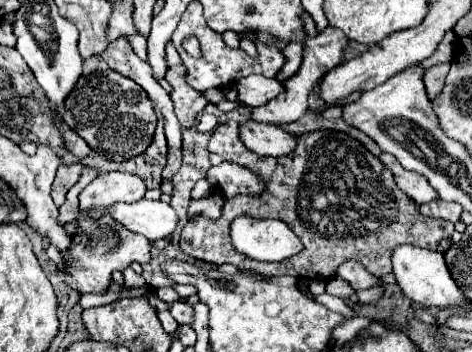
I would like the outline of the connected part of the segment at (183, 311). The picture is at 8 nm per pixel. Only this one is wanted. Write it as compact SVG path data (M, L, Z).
M174 301L174 303L168 303L168 311L170 311L170 315L182 325L190 325L192 323L192 313L194 313L194 309L190 307L190 305L186 305L186 303L180 303L180 301Z

